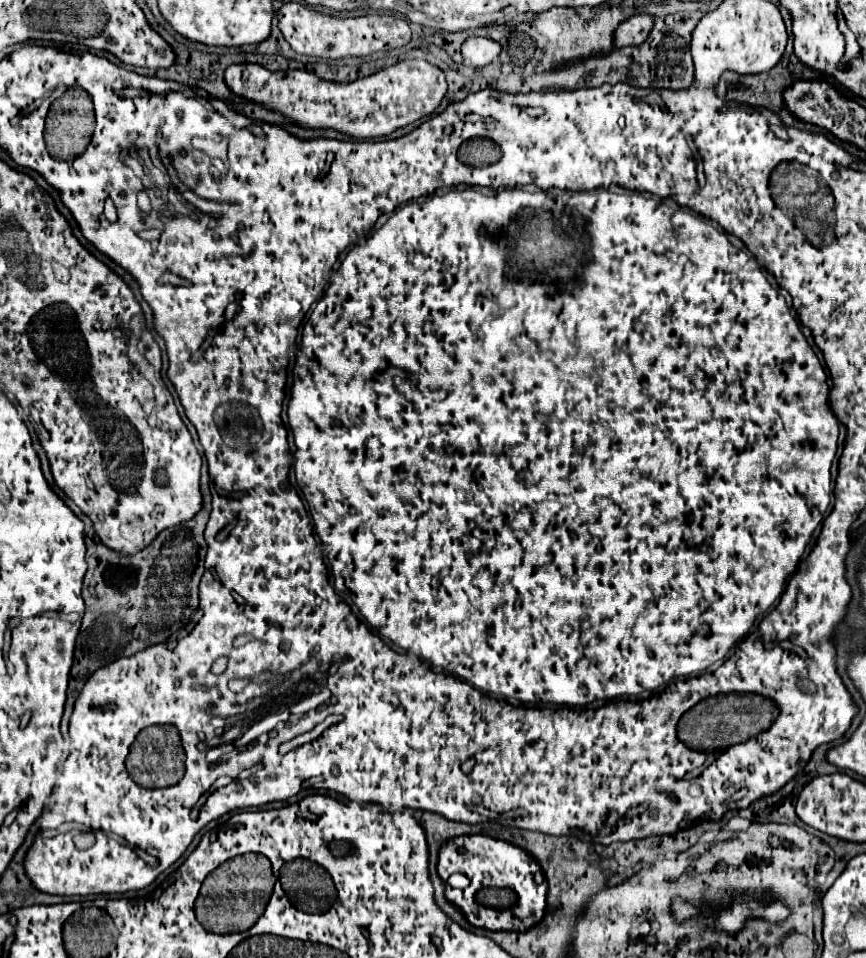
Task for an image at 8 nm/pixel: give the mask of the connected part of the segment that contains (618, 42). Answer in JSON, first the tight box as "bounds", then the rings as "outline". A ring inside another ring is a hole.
{"bounds":[615,14,655,48],"outline":[[[647,14],[631,16],[623,24],[619,24],[619,28],[615,30],[615,46],[617,48],[639,46],[649,36],[653,22],[655,22],[655,16],[647,16]]]}

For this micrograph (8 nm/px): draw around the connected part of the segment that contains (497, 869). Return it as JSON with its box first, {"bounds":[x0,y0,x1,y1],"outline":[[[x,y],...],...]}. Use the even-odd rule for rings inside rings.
{"bounds":[437,834,549,932],"outline":[[[481,834],[457,836],[441,846],[437,872],[443,880],[447,880],[455,872],[461,872],[471,880],[469,888],[465,890],[445,886],[445,896],[463,910],[465,918],[473,926],[481,926],[487,930],[527,932],[527,928],[533,928],[545,916],[549,888],[543,870],[529,852],[523,852],[511,842]],[[461,846],[465,848],[465,854],[457,854],[457,848]]]}

